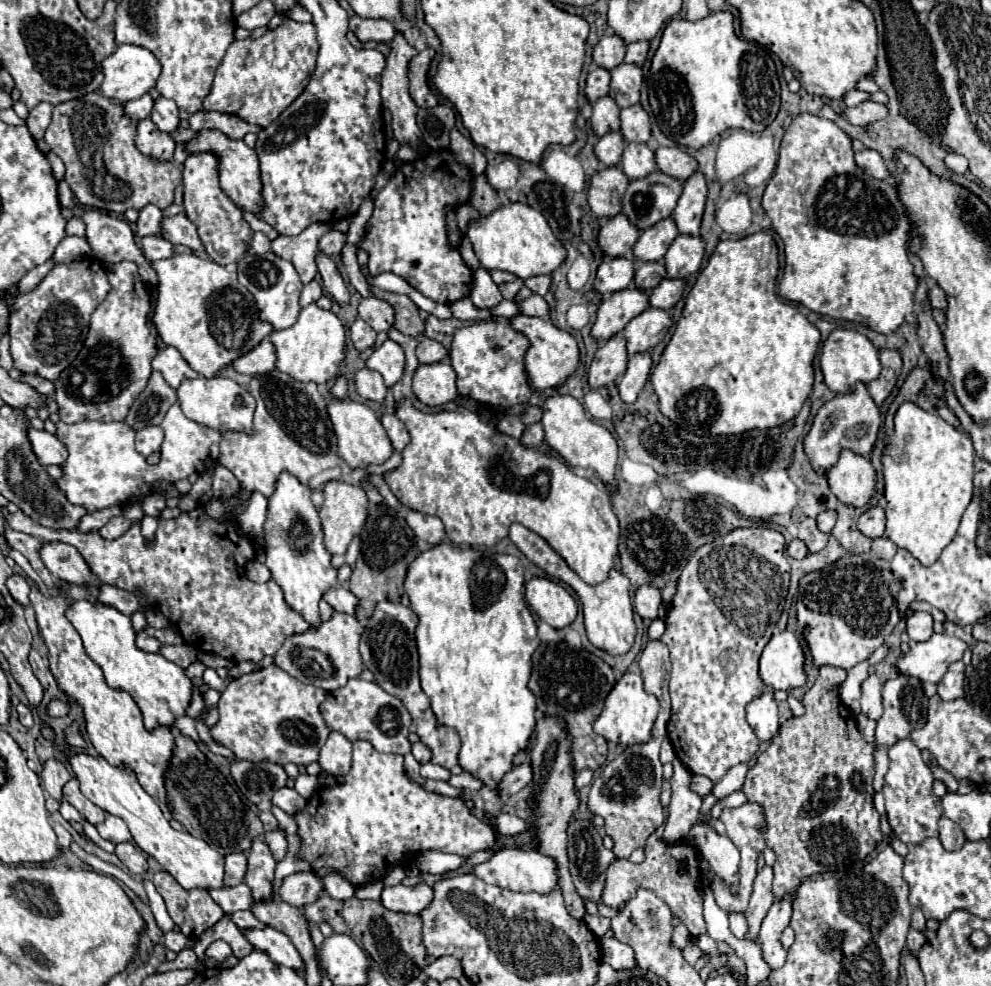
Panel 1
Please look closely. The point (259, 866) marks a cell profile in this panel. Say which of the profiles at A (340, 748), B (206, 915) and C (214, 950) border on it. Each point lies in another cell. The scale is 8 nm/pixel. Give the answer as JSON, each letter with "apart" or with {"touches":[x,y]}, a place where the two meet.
{"A":"apart","B":"apart","C":"apart"}

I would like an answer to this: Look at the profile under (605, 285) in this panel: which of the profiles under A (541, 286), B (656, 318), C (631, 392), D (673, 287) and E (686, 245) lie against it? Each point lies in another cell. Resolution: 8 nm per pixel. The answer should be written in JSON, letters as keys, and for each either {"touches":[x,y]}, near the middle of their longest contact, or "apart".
{"A":"apart","B":"apart","C":"apart","D":"apart","E":"apart"}

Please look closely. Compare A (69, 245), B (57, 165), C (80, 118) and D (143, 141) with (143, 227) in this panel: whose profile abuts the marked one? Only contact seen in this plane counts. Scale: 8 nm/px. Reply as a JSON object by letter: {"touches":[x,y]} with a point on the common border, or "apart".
{"A":"apart","B":"apart","C":{"touches":[152,204]},"D":"apart"}

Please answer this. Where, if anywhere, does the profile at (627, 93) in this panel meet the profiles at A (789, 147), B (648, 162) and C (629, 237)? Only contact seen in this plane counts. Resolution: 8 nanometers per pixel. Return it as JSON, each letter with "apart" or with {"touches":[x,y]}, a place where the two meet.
{"A":"apart","B":"apart","C":"apart"}

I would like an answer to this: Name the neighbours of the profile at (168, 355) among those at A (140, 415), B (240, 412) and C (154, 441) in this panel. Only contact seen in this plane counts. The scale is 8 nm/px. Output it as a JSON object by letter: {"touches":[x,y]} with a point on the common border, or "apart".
{"A":{"touches":[164,378]},"B":{"touches":[186,378]},"C":"apart"}

